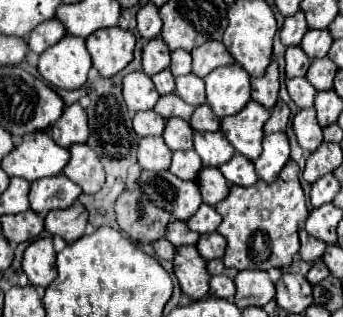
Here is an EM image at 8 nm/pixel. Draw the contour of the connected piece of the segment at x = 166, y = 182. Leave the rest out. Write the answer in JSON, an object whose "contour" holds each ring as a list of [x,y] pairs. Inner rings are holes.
{"contour":[[[142,171],[138,185],[148,201],[172,213],[178,221],[188,221],[202,203],[198,185],[194,181],[182,181],[170,171]]]}

